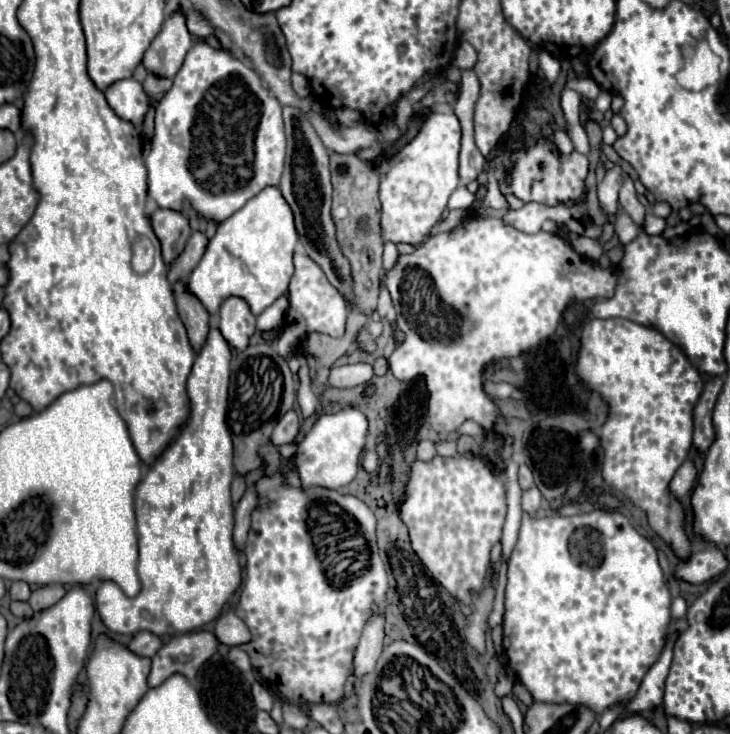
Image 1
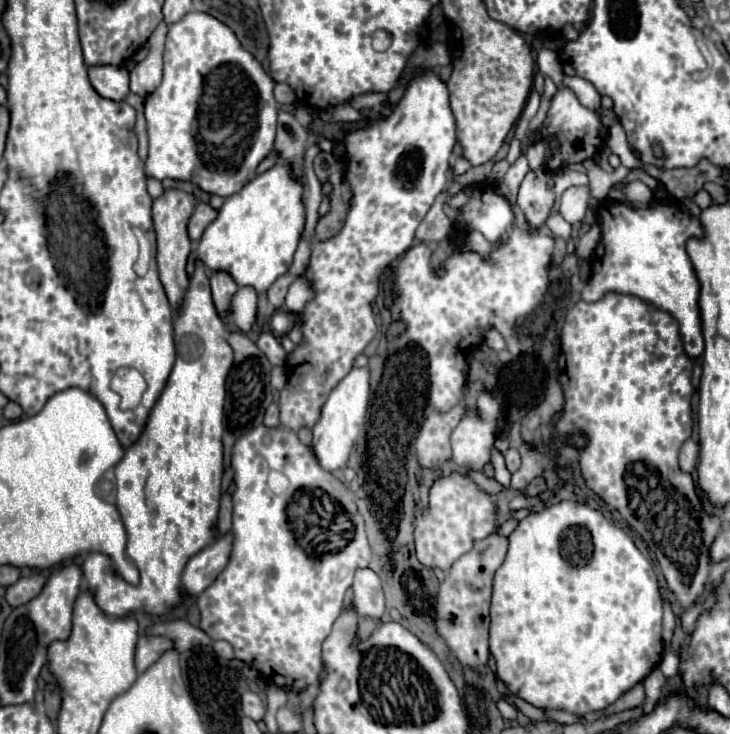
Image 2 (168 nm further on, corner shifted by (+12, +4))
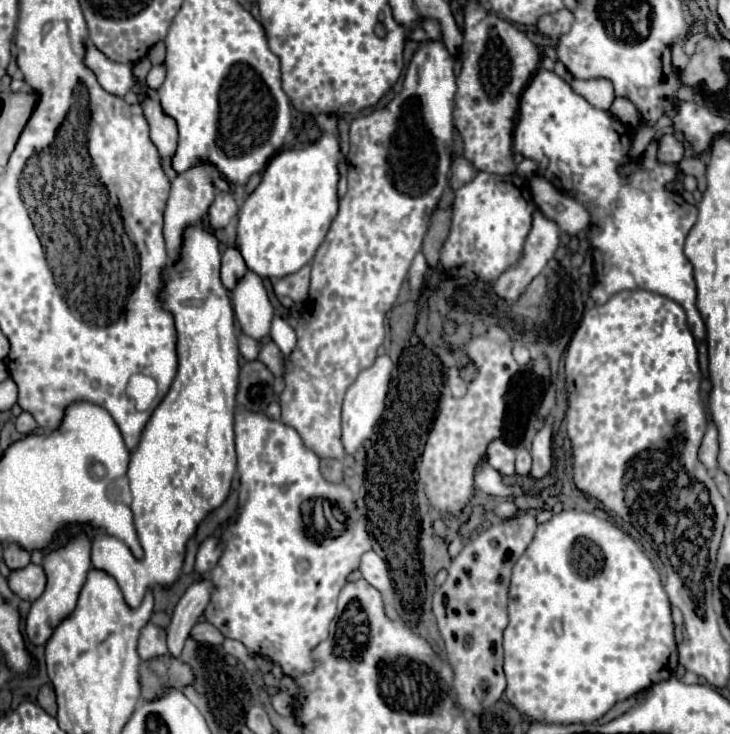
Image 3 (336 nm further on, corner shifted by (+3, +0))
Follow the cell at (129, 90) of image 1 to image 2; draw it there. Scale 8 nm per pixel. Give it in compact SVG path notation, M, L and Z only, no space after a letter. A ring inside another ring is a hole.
M90 66L88 68L90 84L96 92L110 100L124 100L128 90L128 70L122 66Z

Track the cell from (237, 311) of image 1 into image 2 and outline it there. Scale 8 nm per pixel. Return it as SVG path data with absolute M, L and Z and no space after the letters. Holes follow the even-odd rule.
M214 270L210 274L210 286L212 286L212 296L214 296L214 304L220 312L220 316L228 314L228 306L230 306L230 298L236 294L238 284L234 282L234 278L224 272L224 270Z

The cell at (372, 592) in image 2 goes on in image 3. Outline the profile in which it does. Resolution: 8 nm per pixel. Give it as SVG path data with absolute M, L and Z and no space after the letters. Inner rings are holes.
M367 552L361 558L361 576L373 586L377 588L383 596L391 590L391 578L389 578L389 570L387 564L375 554L375 552Z

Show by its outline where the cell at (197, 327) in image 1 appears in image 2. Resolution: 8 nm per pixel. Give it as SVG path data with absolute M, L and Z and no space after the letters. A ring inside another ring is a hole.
M166 188L164 194L154 200L154 206L152 206L154 230L156 230L156 238L158 238L158 256L156 258L158 258L160 280L164 284L166 296L168 296L174 310L178 310L178 306L184 298L186 286L188 286L186 262L188 262L188 256L192 252L192 242L188 238L186 224L188 224L188 218L192 216L192 212L194 212L194 206L196 206L194 194L190 194L186 190L178 190L178 188Z

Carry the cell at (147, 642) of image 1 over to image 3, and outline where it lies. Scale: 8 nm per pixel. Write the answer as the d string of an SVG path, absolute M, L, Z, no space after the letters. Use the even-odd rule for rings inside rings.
M199 622L199 624L195 624L193 630L191 630L191 636L193 636L193 640L199 642L199 644L221 646L221 642L223 642L221 632L219 632L217 628L209 626L209 622Z

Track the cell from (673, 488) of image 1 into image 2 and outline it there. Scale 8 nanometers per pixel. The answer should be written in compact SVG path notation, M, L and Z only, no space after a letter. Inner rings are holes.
M692 438L684 442L682 450L680 450L680 468L684 472L694 472L698 464L698 442L694 442Z

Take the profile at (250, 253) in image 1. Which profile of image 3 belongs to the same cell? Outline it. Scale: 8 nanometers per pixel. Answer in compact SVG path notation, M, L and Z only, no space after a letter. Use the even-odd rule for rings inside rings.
M319 114L317 124L323 136L305 148L279 152L263 172L261 184L239 210L231 246L241 252L247 270L261 278L279 280L311 262L337 214L337 164L343 160L333 134L337 132L337 118Z

